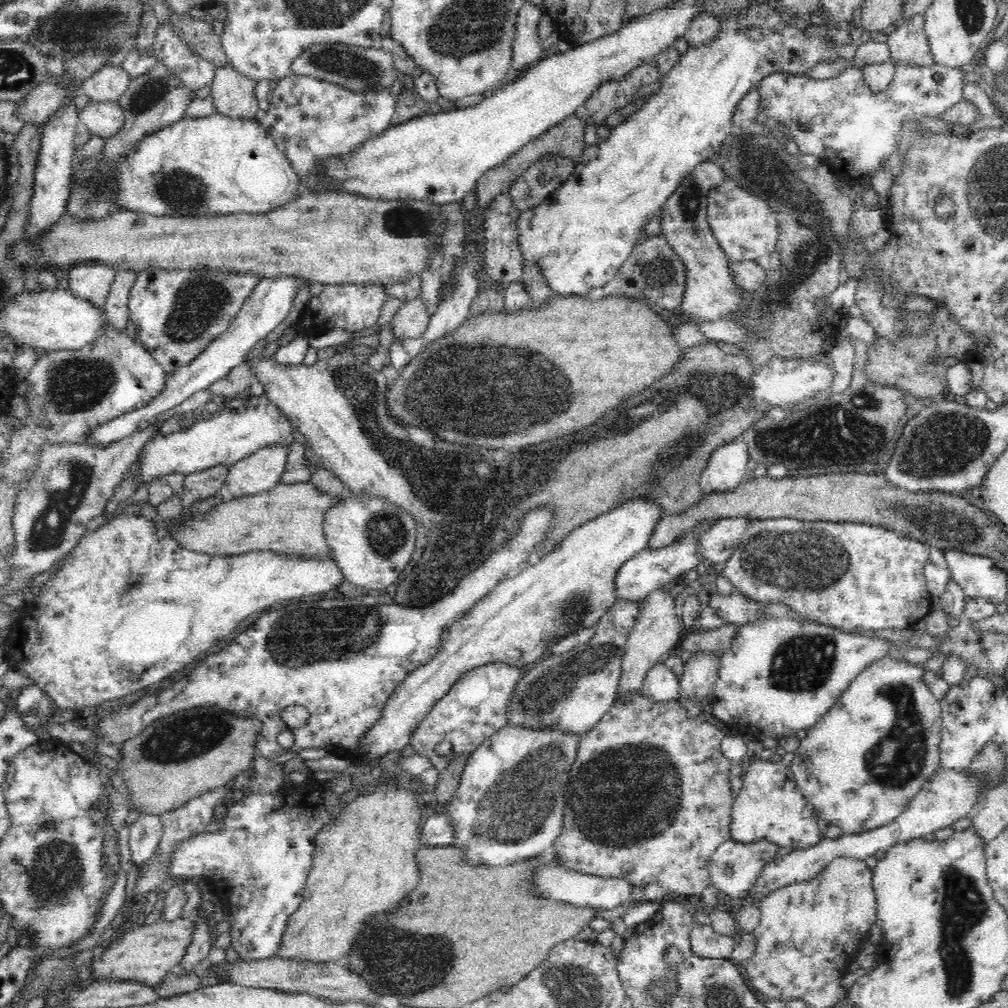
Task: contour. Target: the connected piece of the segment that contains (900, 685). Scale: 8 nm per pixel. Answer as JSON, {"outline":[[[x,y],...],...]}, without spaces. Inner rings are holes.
{"outline":[[[888,654],[877,658],[852,678],[840,698],[833,702],[831,709],[807,731],[806,738],[800,740],[800,746],[794,752],[794,760],[791,762],[790,767],[793,776],[796,778],[797,790],[806,797],[806,800],[813,806],[819,818],[840,827],[846,834],[858,834],[862,831],[884,826],[899,817],[900,814],[904,814],[910,801],[920,793],[922,786],[929,782],[931,778],[934,778],[935,774],[943,767],[942,763],[940,763],[941,751],[939,748],[943,728],[941,702],[924,682],[923,672],[925,670],[926,666],[924,664],[907,663],[906,665],[898,665],[896,660],[890,658]]]}

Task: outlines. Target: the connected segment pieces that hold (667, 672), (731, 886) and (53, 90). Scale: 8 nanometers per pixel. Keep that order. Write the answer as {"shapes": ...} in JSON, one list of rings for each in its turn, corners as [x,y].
{"shapes":[[[[657,662],[641,682],[641,694],[656,702],[666,702],[679,697],[679,680],[663,662]]],[[[734,838],[723,842],[714,852],[709,861],[709,873],[711,874],[711,885],[718,891],[728,893],[730,898],[738,898],[740,902],[751,901],[748,892],[759,877],[762,867],[778,856],[779,846],[759,840],[758,842],[742,842]]],[[[47,80],[32,87],[18,102],[16,112],[20,122],[43,126],[67,101],[67,92]]]]}

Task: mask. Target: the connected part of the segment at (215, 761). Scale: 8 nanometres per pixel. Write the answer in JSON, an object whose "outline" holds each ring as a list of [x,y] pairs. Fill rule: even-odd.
{"outline":[[[200,706],[182,710],[160,718],[135,738],[123,742],[120,758],[116,758],[124,788],[128,794],[130,809],[140,814],[161,815],[188,802],[189,799],[216,790],[233,781],[236,776],[250,768],[257,758],[256,738],[261,724],[256,719],[242,719],[226,710]]]}

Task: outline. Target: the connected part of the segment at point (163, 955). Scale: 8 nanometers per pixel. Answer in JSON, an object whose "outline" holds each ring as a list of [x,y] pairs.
{"outline":[[[178,918],[174,922],[161,921],[151,924],[131,924],[125,934],[114,944],[106,946],[102,956],[90,968],[90,980],[138,982],[146,986],[156,986],[170,972],[178,971],[193,933],[192,918]]]}

